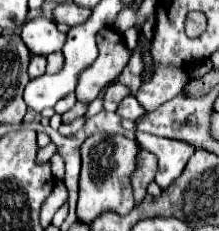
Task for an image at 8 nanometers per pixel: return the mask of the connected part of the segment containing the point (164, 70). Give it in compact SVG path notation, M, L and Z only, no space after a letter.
M135 26L137 34L139 34L139 46L141 46L141 58L143 58L143 68L151 70L151 78L145 80L141 84L141 88L137 90L135 98L139 100L139 104L147 110L147 114L151 110L157 110L163 102L175 98L181 88L185 86L185 82L189 80L189 74L185 68L177 68L177 66L163 66L157 64L151 56L151 42L143 42L143 32L141 26Z

